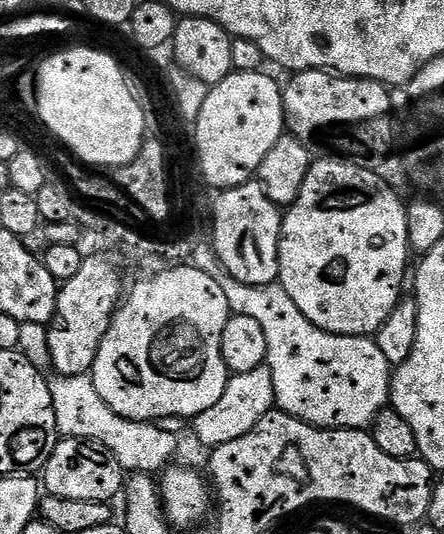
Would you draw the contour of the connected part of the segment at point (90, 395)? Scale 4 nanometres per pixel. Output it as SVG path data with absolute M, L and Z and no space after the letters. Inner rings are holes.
M89 374L60 375L48 384L53 394L54 410L60 435L65 438L94 440L114 454L124 471L131 474L155 474L166 469L179 448L175 433L150 421L129 420L119 415L97 392Z

